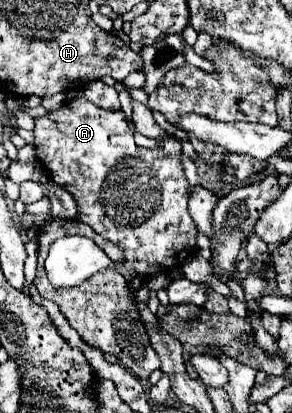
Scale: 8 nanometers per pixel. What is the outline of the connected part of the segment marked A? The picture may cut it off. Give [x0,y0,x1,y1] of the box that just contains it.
[34,97,196,279]

